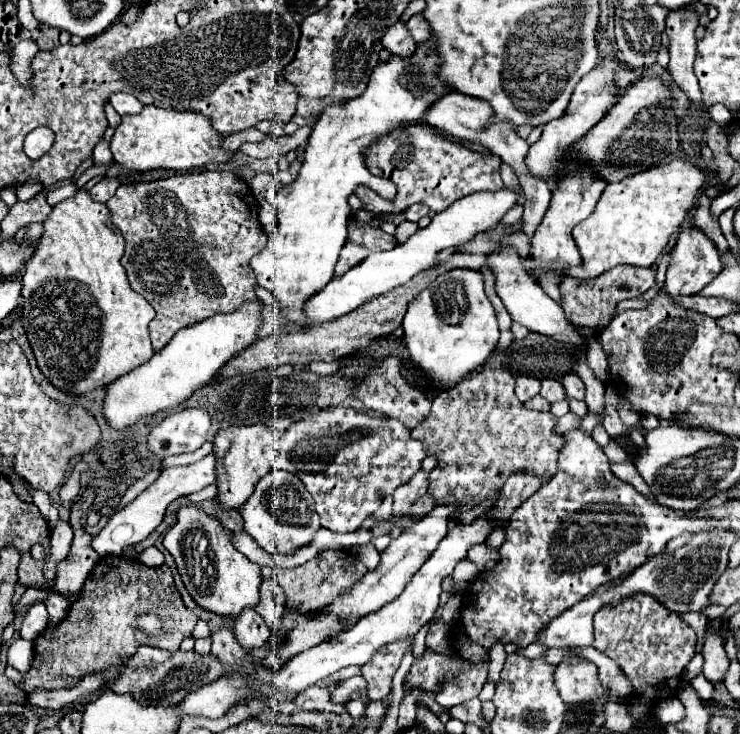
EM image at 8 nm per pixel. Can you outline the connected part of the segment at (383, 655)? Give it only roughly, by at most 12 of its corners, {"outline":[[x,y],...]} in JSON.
{"outline":[[411,640],[393,642],[361,666],[371,700],[391,692],[391,678]]}

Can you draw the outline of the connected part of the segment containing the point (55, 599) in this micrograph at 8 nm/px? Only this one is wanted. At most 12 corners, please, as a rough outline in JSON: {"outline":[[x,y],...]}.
{"outline":[[49,594],[45,606],[49,626],[67,616],[69,602],[59,594]]}

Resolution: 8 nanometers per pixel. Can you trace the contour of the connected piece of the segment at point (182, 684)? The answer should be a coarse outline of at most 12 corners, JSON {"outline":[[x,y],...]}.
{"outline":[[141,646],[97,692],[67,716],[105,690],[175,706],[221,676],[217,658]]}

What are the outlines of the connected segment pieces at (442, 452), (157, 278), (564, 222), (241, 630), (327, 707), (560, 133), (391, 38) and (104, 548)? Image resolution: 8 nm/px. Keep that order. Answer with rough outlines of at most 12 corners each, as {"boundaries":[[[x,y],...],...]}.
{"boundaries":[[[495,354],[413,430],[439,458],[437,504],[525,470],[547,482],[563,436]],[[233,172],[107,200],[153,350],[255,296],[267,246]],[[589,166],[559,178],[531,238],[527,274],[581,264],[571,232],[607,182]],[[255,610],[235,620],[235,640],[245,650],[261,648],[271,636]],[[307,688],[297,702],[303,710],[347,712],[331,702],[327,688]],[[601,60],[577,86],[567,114],[543,128],[527,166],[549,180],[567,148],[641,76]],[[403,22],[383,36],[383,48],[393,56],[409,58],[415,52]],[[215,456],[163,468],[91,538],[99,556],[145,540],[179,496],[215,484]]]}

